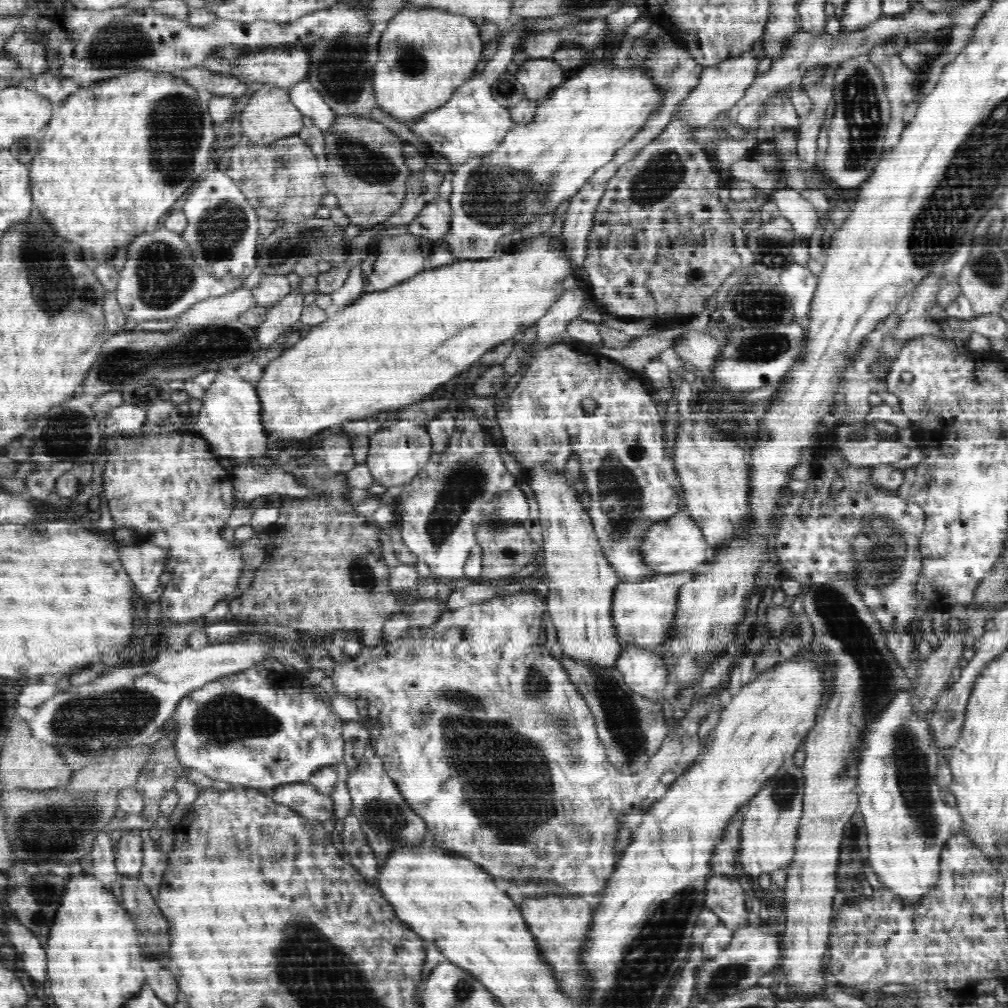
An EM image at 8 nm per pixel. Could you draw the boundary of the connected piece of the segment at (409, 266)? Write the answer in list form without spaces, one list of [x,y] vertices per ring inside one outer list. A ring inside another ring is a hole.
[[[414,235],[382,236],[373,273],[366,278],[369,291],[392,288],[424,271],[424,254]]]

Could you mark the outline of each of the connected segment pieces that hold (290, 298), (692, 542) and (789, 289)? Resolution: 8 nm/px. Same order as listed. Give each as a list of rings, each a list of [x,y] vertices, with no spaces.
[[[298,288],[283,297],[275,306],[267,311],[267,316],[254,327],[254,337],[258,341],[258,350],[268,348],[282,337],[301,318],[301,312],[310,302],[309,297],[299,294]]]
[[[686,508],[659,522],[647,534],[647,540],[643,544],[647,562],[659,571],[659,574],[679,573],[680,571],[695,571],[702,568],[710,559],[712,552],[704,536],[704,531],[697,525]]]
[[[795,262],[782,272],[780,284],[791,301],[794,320],[810,320],[811,306],[817,289],[817,278],[810,273],[807,267]]]

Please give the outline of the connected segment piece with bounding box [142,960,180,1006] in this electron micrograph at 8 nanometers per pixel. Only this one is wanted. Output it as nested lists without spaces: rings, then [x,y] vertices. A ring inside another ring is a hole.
[[[156,960],[142,961],[142,967],[146,974],[146,981],[155,994],[168,1006],[174,1006],[178,998],[178,982],[174,974],[168,968],[162,966],[162,962]]]

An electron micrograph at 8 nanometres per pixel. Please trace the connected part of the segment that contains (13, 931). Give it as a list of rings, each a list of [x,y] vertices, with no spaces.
[[[10,918],[8,922],[8,934],[10,934],[10,940],[12,944],[16,946],[20,958],[22,958],[22,964],[24,964],[24,971],[28,972],[28,976],[34,980],[36,986],[42,986],[42,989],[46,988],[46,952],[42,948],[42,944],[38,942],[38,938],[34,938],[26,928],[22,928],[20,922],[16,922],[16,918]]]

